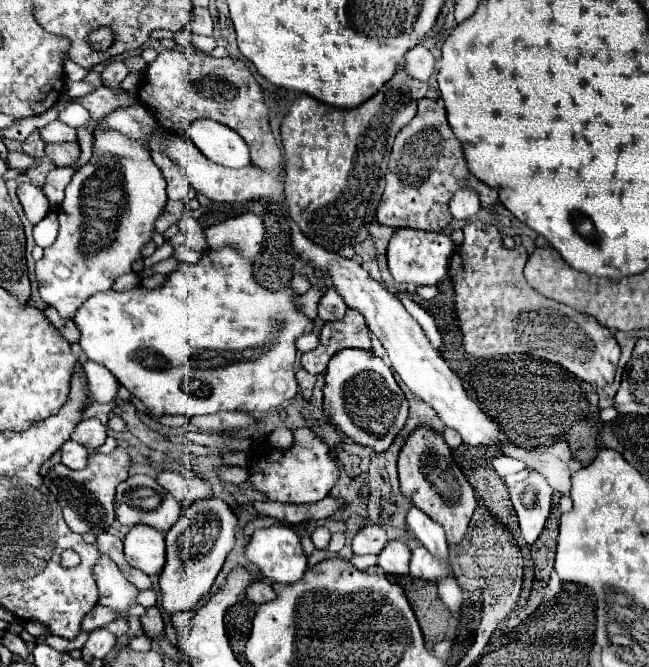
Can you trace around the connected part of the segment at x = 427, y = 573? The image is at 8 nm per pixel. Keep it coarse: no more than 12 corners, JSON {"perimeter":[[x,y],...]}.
{"perimeter":[[424,546],[412,550],[410,576],[436,582],[444,564]]}

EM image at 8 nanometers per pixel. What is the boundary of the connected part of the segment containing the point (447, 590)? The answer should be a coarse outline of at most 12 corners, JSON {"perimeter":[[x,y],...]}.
{"perimeter":[[454,574],[438,582],[440,600],[452,616],[460,612],[464,590]]}

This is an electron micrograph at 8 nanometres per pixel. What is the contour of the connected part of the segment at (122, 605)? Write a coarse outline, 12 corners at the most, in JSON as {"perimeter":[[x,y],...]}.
{"perimeter":[[106,554],[92,572],[98,604],[124,614],[138,596]]}

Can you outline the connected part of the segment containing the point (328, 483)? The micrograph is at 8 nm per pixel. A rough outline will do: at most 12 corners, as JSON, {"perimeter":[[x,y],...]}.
{"perimeter":[[310,428],[290,448],[254,446],[252,490],[312,504],[330,494],[340,466]]}

